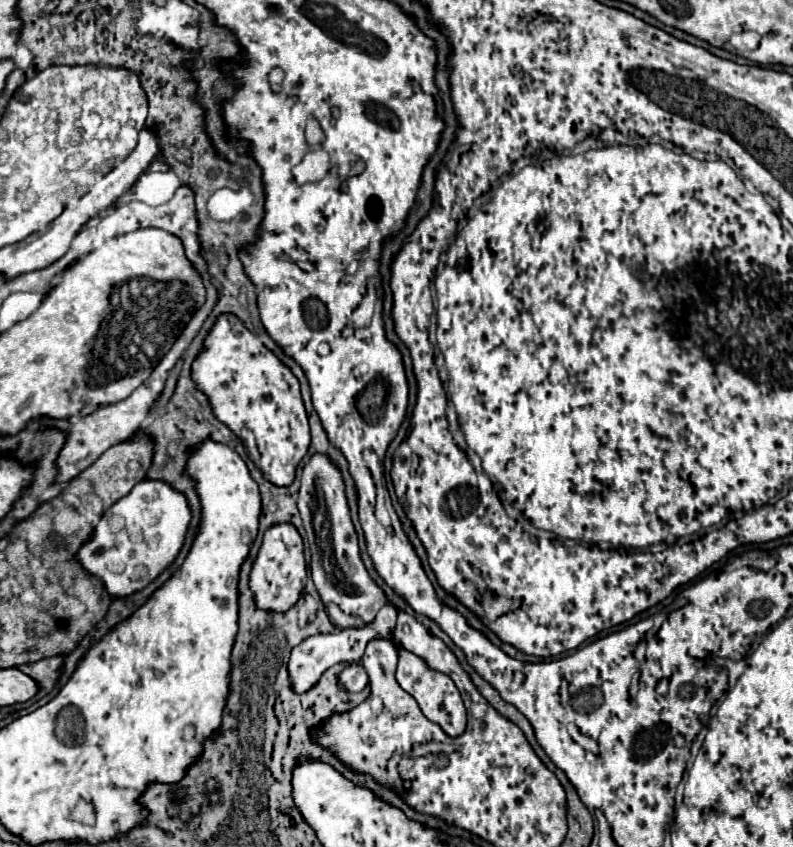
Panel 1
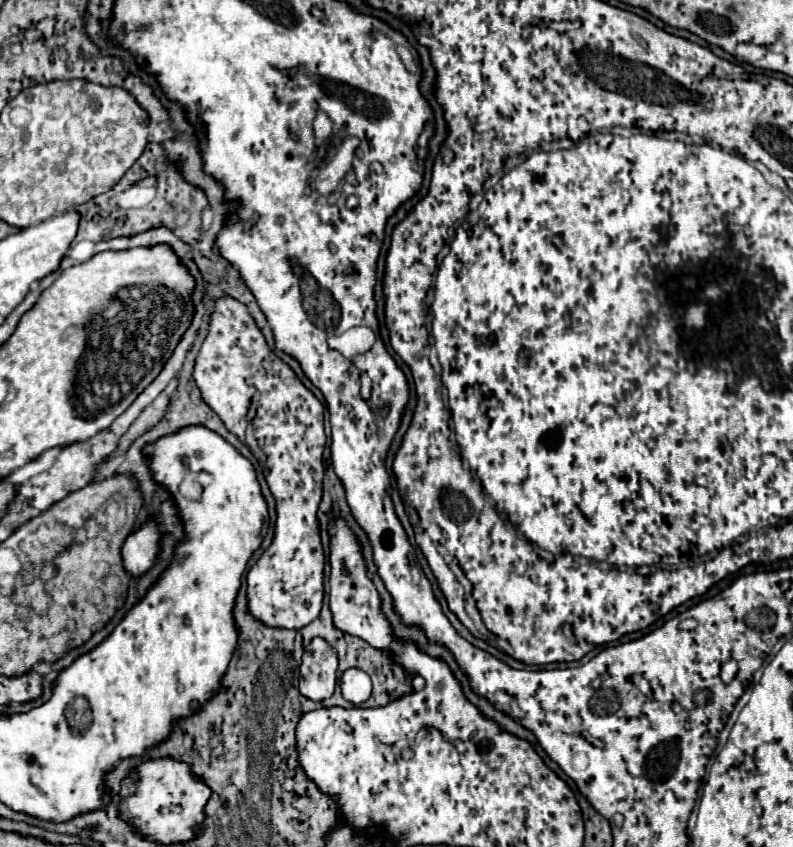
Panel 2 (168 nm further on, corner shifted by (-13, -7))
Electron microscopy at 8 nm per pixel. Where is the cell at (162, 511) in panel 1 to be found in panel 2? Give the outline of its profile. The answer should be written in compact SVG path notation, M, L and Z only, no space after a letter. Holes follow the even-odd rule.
M147 519L135 533L131 533L125 539L121 555L123 555L123 563L125 563L127 573L137 577L153 565L153 559L159 549L159 537L161 535L157 531L155 521Z

